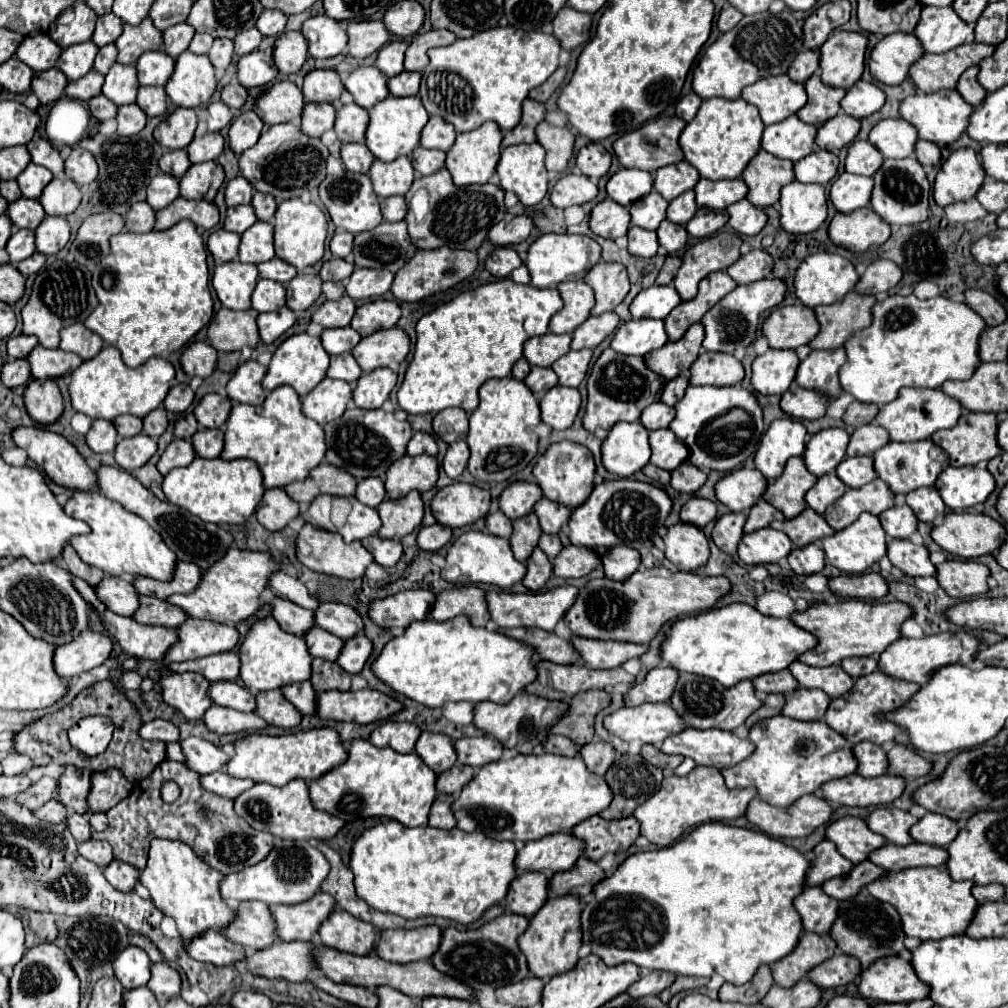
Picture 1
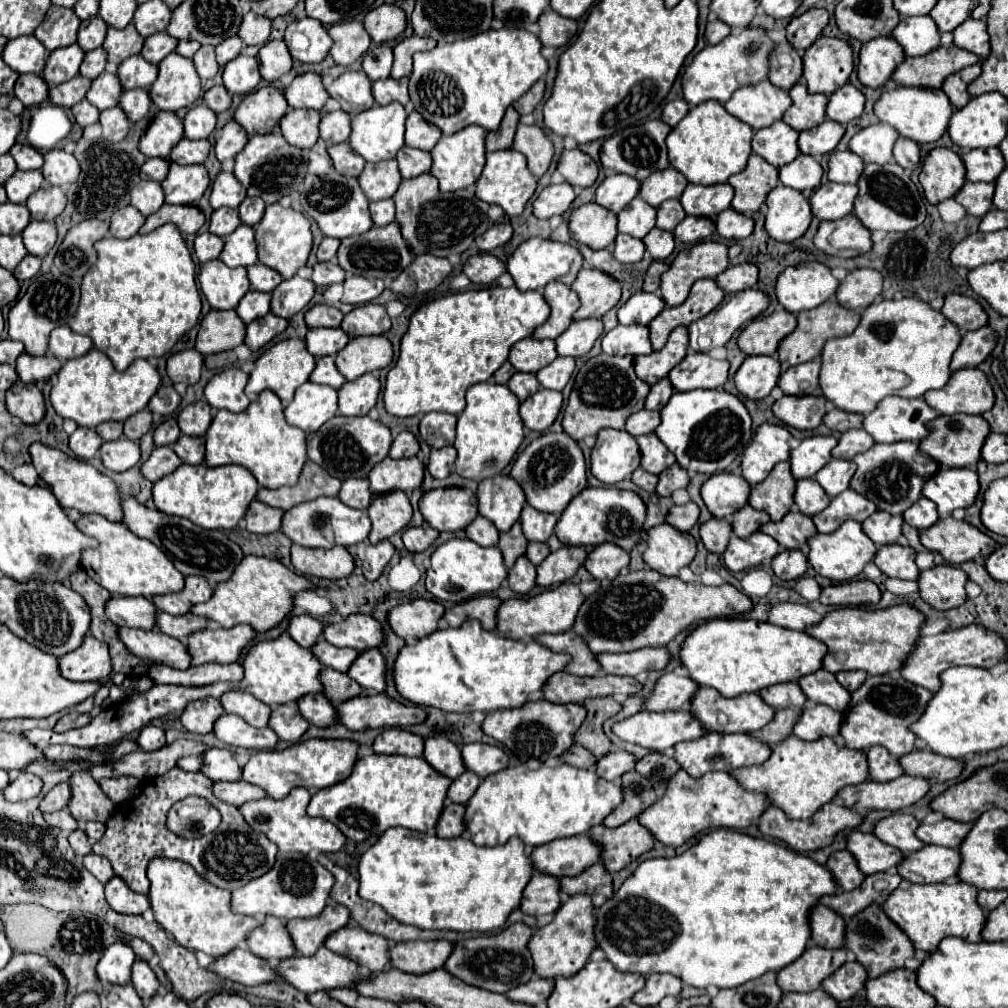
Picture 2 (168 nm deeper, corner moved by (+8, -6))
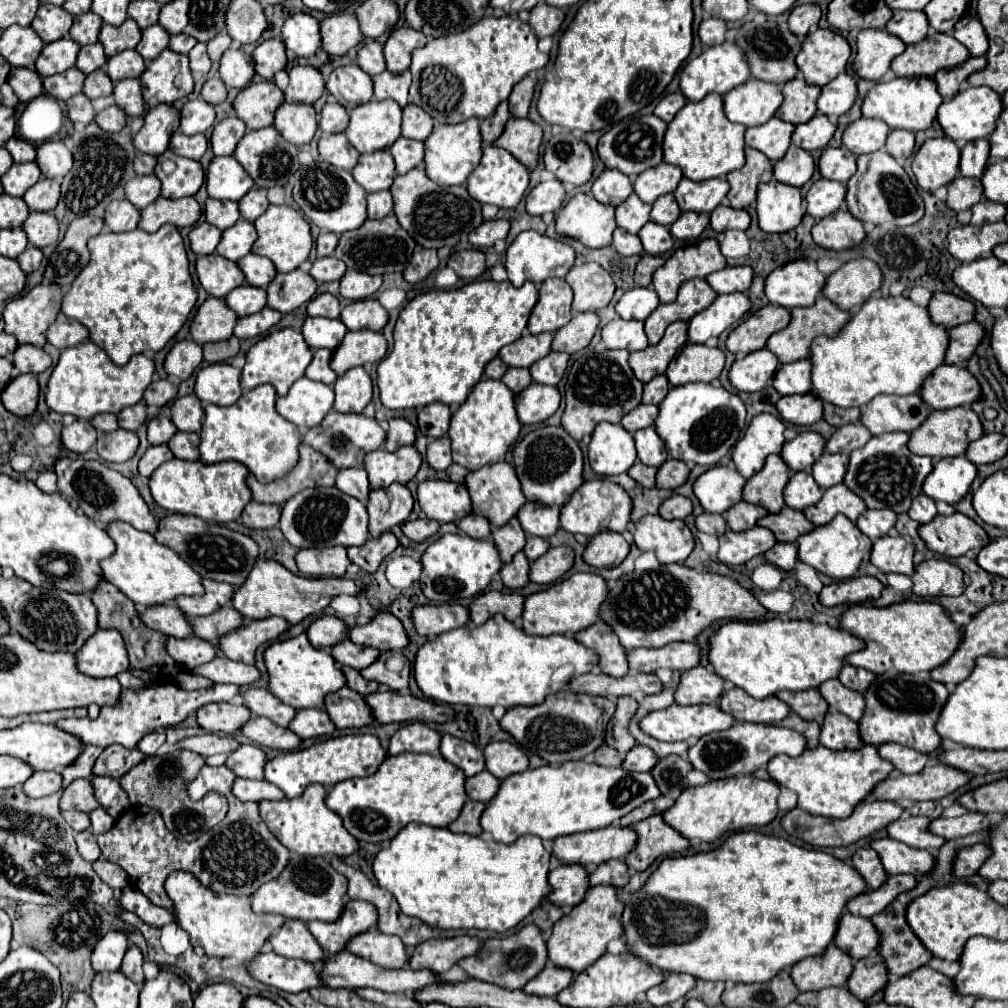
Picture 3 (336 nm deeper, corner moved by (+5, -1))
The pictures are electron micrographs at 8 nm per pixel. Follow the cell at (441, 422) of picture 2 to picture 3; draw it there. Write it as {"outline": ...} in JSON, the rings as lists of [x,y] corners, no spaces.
{"outline":[[[443,403],[425,405],[417,417],[419,431],[429,439],[443,437],[449,429],[449,421],[451,421],[451,409],[449,405],[443,405]]]}

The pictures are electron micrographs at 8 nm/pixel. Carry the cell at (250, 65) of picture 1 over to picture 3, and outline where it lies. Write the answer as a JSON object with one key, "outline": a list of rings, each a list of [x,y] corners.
{"outline":[[[231,47],[229,51],[223,53],[221,63],[219,63],[219,75],[221,81],[227,87],[237,87],[243,89],[249,85],[251,77],[255,75],[253,69],[253,59],[239,47]]]}

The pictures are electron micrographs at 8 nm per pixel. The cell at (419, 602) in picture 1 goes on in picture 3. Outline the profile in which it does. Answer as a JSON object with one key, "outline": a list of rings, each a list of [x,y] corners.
{"outline":[[[419,605],[413,609],[413,623],[417,633],[429,639],[439,637],[445,631],[463,627],[469,623],[469,609],[463,605]]]}

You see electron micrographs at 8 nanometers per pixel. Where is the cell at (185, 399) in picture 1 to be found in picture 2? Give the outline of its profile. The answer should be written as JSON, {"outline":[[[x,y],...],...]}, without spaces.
{"outline":[[[162,386],[162,388],[158,388],[158,392],[150,398],[148,408],[150,408],[152,414],[172,416],[172,414],[180,408],[180,402],[182,402],[182,398],[180,398],[180,394],[178,394],[172,386],[168,386],[168,388]]]}

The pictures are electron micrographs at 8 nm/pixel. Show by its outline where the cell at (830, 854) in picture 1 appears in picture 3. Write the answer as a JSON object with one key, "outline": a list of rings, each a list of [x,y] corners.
{"outline":[[[859,849],[853,855],[853,867],[863,875],[863,879],[869,883],[871,889],[879,889],[887,879],[881,859],[873,849]]]}

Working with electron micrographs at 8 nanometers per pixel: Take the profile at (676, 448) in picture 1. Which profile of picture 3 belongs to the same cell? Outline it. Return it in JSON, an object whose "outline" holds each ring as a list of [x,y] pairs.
{"outline":[[[645,427],[641,431],[635,431],[633,439],[635,439],[635,447],[637,447],[637,457],[641,463],[659,467],[669,457],[655,427]]]}

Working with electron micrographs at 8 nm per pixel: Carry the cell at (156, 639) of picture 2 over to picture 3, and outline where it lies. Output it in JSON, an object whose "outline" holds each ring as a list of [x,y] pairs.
{"outline":[[[187,637],[187,639],[167,639],[167,653],[185,669],[195,669],[199,665],[209,663],[219,655],[217,645],[199,639],[199,637]]]}

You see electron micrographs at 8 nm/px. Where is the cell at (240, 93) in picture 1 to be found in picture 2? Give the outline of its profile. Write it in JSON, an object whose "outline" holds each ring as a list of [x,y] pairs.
{"outline":[[[212,86],[206,94],[204,94],[204,102],[208,108],[212,108],[216,114],[226,112],[232,104],[232,94],[224,88],[224,86]]]}

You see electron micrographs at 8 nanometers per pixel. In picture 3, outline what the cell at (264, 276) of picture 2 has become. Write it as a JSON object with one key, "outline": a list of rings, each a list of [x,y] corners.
{"outline":[[[255,253],[245,255],[245,259],[241,259],[237,265],[243,271],[245,281],[253,287],[265,289],[271,283],[271,279],[277,275],[275,265],[267,257],[261,257],[261,255],[255,255]]]}

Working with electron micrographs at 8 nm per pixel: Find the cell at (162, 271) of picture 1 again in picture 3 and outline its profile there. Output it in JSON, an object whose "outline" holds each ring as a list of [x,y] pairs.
{"outline":[[[163,225],[155,233],[147,233],[141,229],[133,229],[127,233],[105,231],[89,239],[89,251],[91,261],[71,283],[69,291],[65,293],[61,311],[67,317],[83,323],[89,329],[89,339],[99,345],[107,353],[107,357],[113,359],[115,365],[125,365],[133,355],[147,349],[161,351],[167,341],[183,327],[197,301],[197,291],[193,287],[189,259],[179,229],[173,225]]]}

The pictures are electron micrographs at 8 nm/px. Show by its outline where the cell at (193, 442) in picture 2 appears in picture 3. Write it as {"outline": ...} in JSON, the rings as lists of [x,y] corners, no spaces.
{"outline":[[[177,431],[167,445],[169,445],[171,453],[173,453],[177,459],[199,461],[199,435],[197,435],[197,433]]]}

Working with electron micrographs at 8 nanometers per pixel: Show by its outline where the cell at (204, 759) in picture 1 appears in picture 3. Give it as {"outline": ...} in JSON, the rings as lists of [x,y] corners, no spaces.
{"outline":[[[241,745],[237,753],[233,751],[229,755],[229,761],[225,763],[229,769],[235,771],[237,777],[245,779],[265,779],[263,777],[263,767],[267,763],[267,755],[261,747],[257,745]]]}

